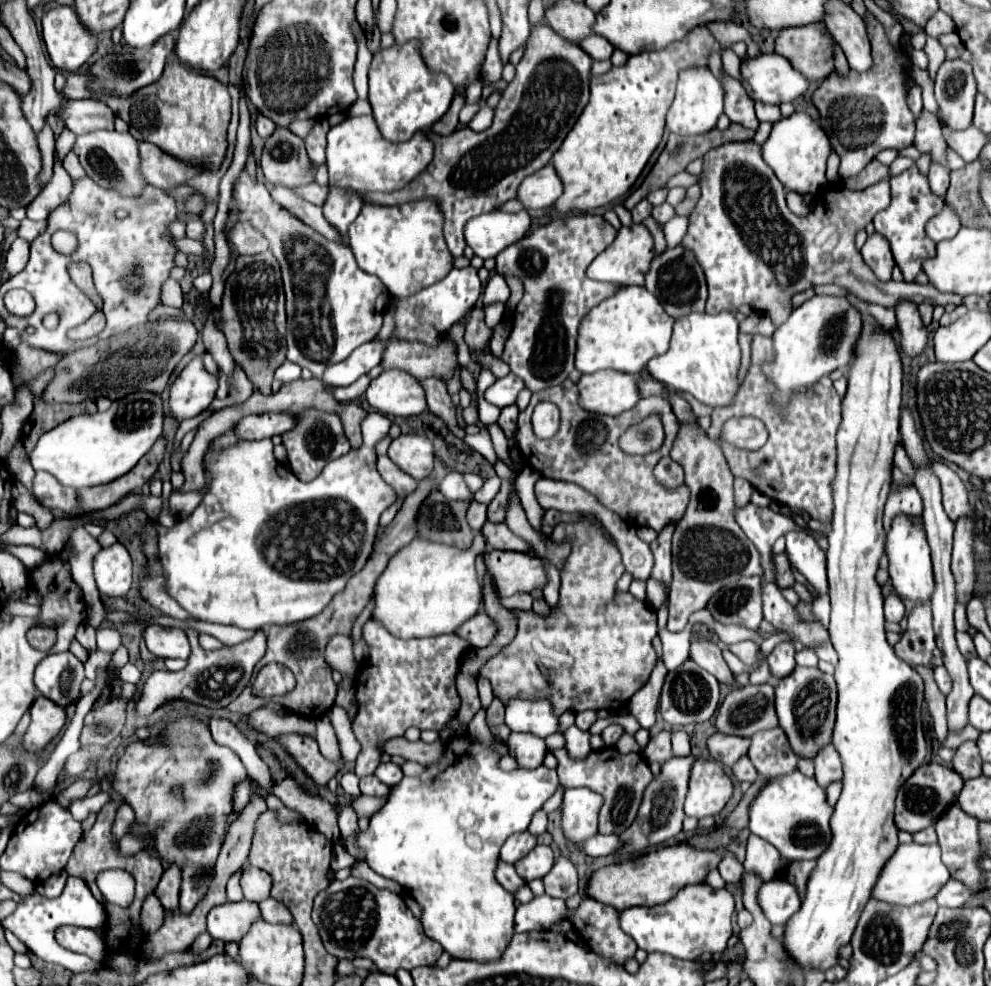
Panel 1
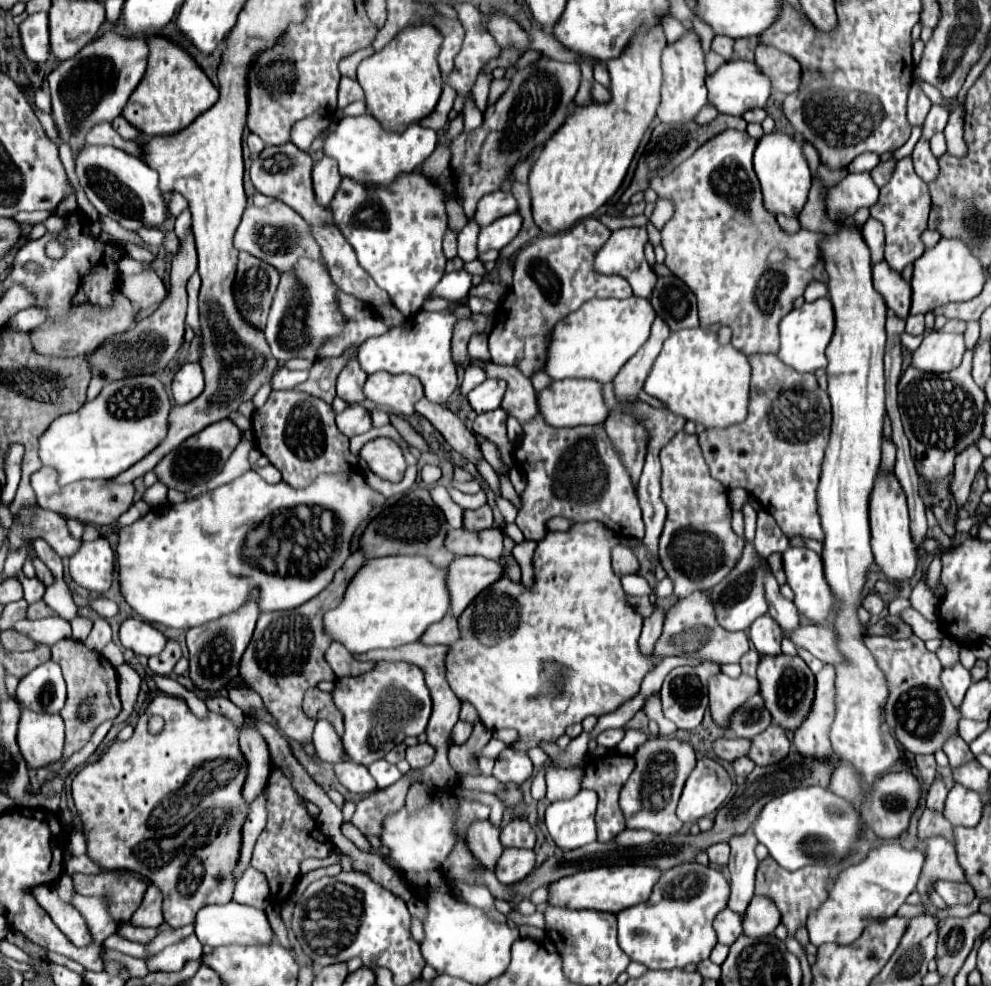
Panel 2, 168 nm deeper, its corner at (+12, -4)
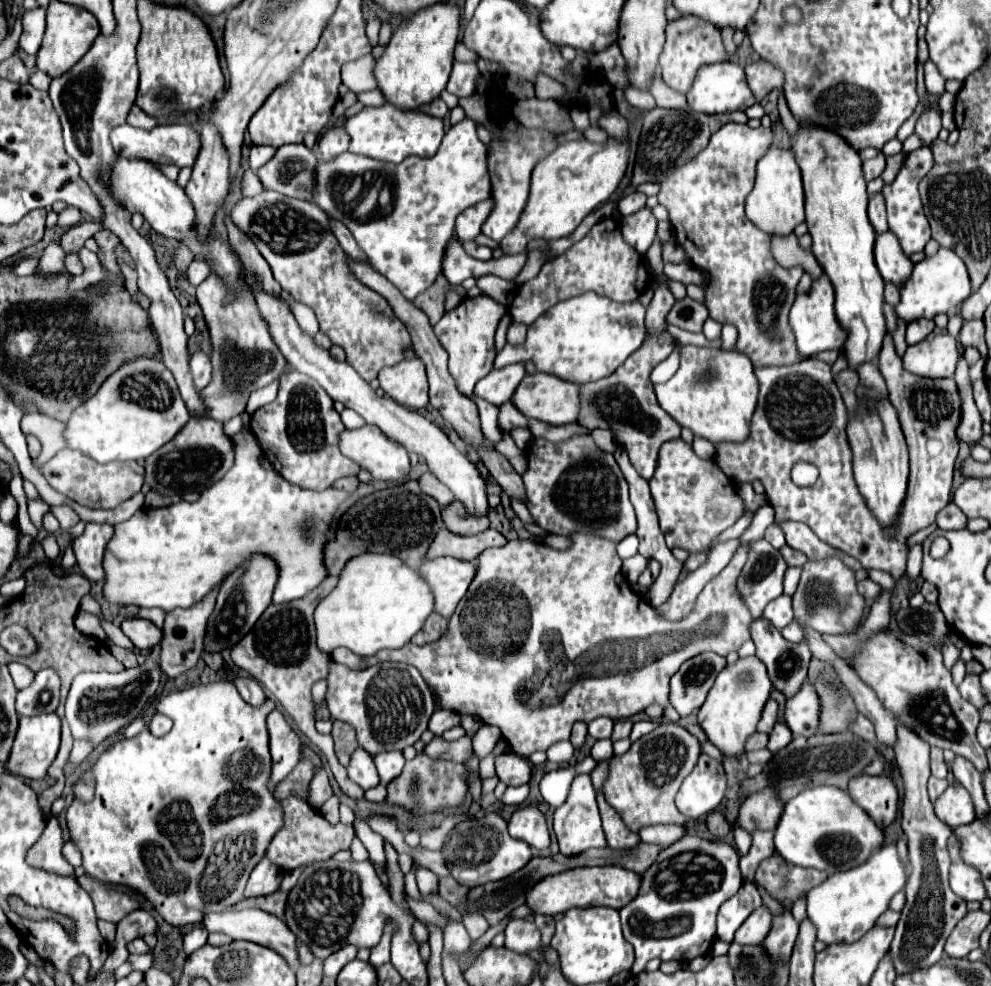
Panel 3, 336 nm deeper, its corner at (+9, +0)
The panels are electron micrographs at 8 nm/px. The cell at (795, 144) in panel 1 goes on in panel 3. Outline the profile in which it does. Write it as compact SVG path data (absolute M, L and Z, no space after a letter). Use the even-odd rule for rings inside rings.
M771 146L769 152L757 164L757 180L753 190L745 200L745 214L747 218L757 224L761 230L769 232L771 236L787 236L793 232L797 224L803 222L803 182L799 166L793 158L793 152L787 148Z

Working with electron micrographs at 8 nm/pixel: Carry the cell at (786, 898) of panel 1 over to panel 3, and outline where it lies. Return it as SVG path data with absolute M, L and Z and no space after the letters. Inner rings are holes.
M761 906L749 916L749 920L745 920L745 924L741 924L733 942L737 942L737 944L761 944L769 932L769 928L771 928L771 912L767 906Z

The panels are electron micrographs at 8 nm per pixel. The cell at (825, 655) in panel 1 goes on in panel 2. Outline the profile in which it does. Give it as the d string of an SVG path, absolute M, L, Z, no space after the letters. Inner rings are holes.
M826 664L816 674L816 698L810 716L794 732L796 750L814 760L832 760L828 728L834 718L834 668Z

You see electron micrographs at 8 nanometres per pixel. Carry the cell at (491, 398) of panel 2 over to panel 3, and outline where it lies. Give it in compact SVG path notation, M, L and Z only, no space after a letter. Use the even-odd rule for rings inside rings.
M507 364L507 368L493 368L485 378L475 384L475 396L501 406L509 400L525 376L525 364Z

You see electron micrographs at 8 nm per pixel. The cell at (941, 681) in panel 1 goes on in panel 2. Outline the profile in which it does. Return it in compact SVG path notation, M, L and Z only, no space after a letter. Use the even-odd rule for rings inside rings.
M956 662L954 666L942 670L940 680L942 680L942 686L946 688L946 694L950 696L952 704L960 706L968 686L970 686L970 672L960 662Z

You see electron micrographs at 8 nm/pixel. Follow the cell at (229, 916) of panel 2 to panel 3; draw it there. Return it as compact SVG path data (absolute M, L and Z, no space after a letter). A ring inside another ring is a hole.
M259 908L241 910L241 912L227 910L227 912L219 912L219 914L209 914L209 916L205 916L203 926L205 926L209 932L229 934L233 940L249 940L249 942L255 942L255 944L261 944L261 946L269 946L271 950L275 950L277 954L281 954L293 970L299 968L297 938L293 936L293 932L289 932L287 924L285 924L281 918L273 916L273 914L267 914L267 912L259 910Z

